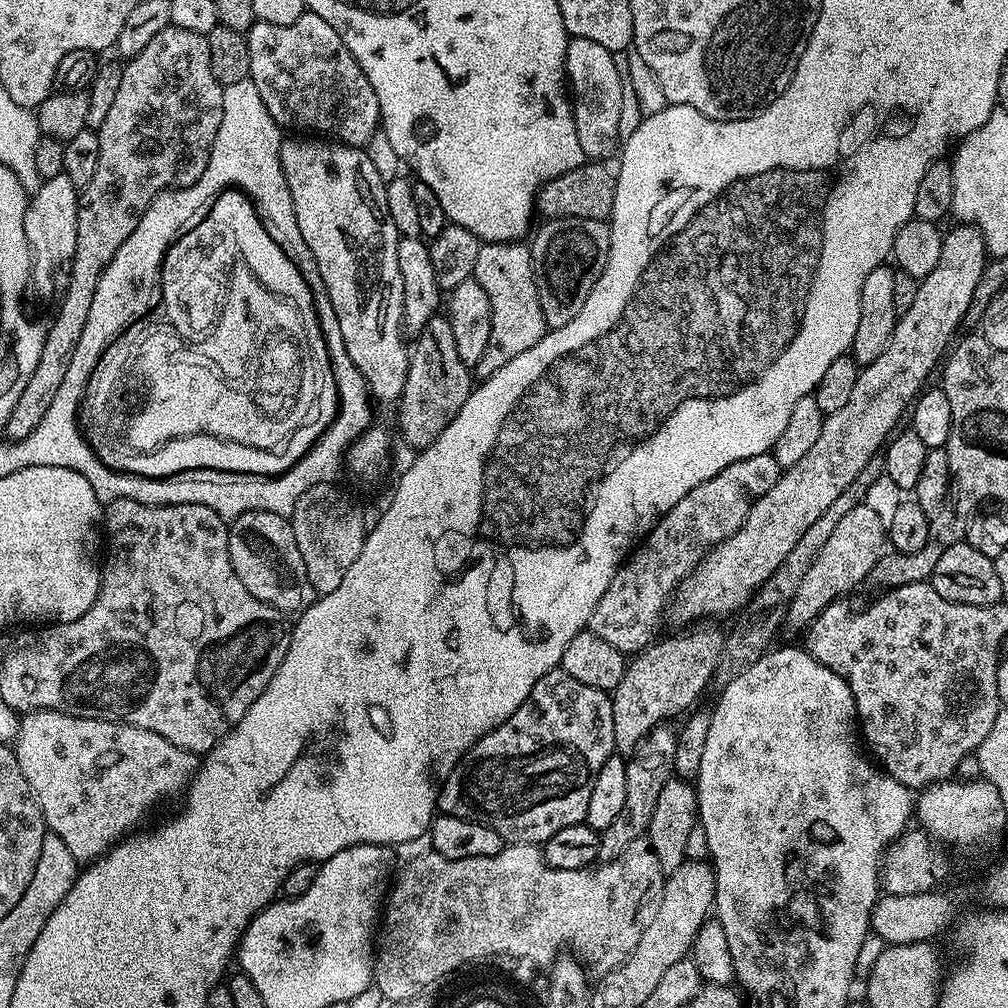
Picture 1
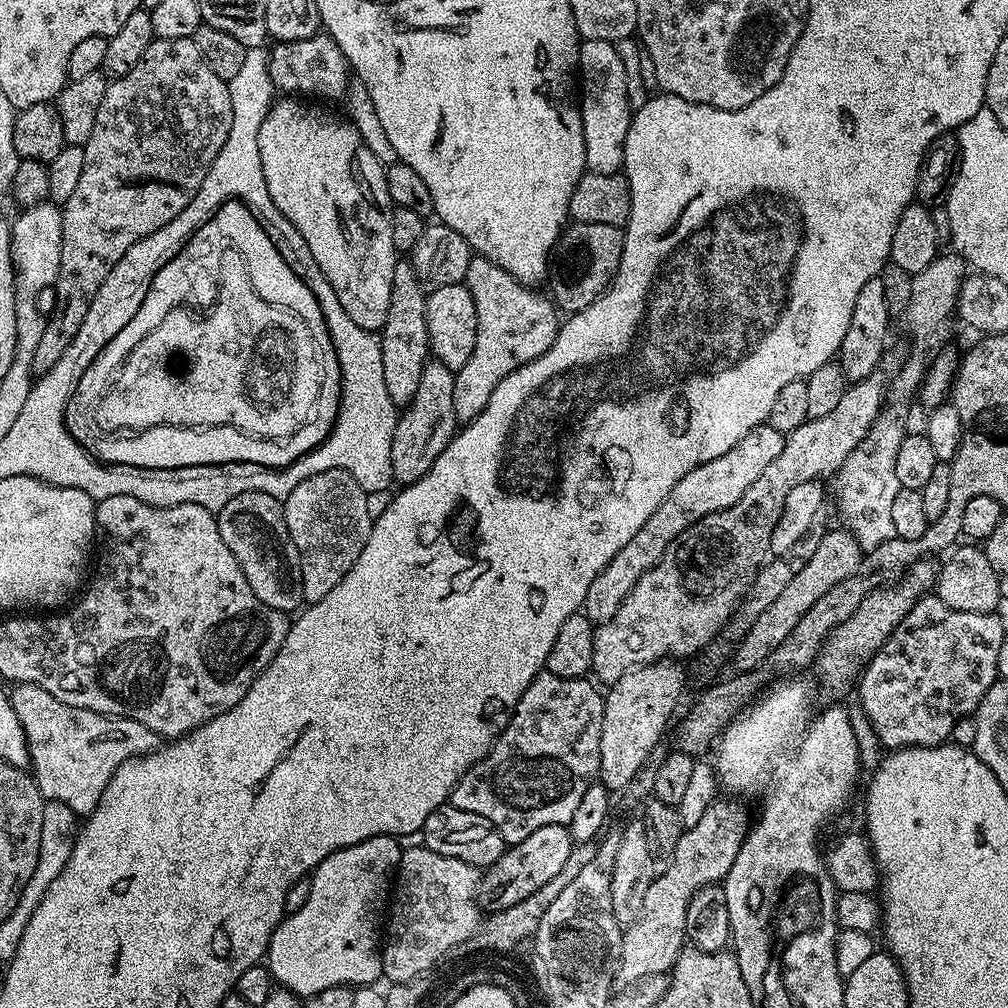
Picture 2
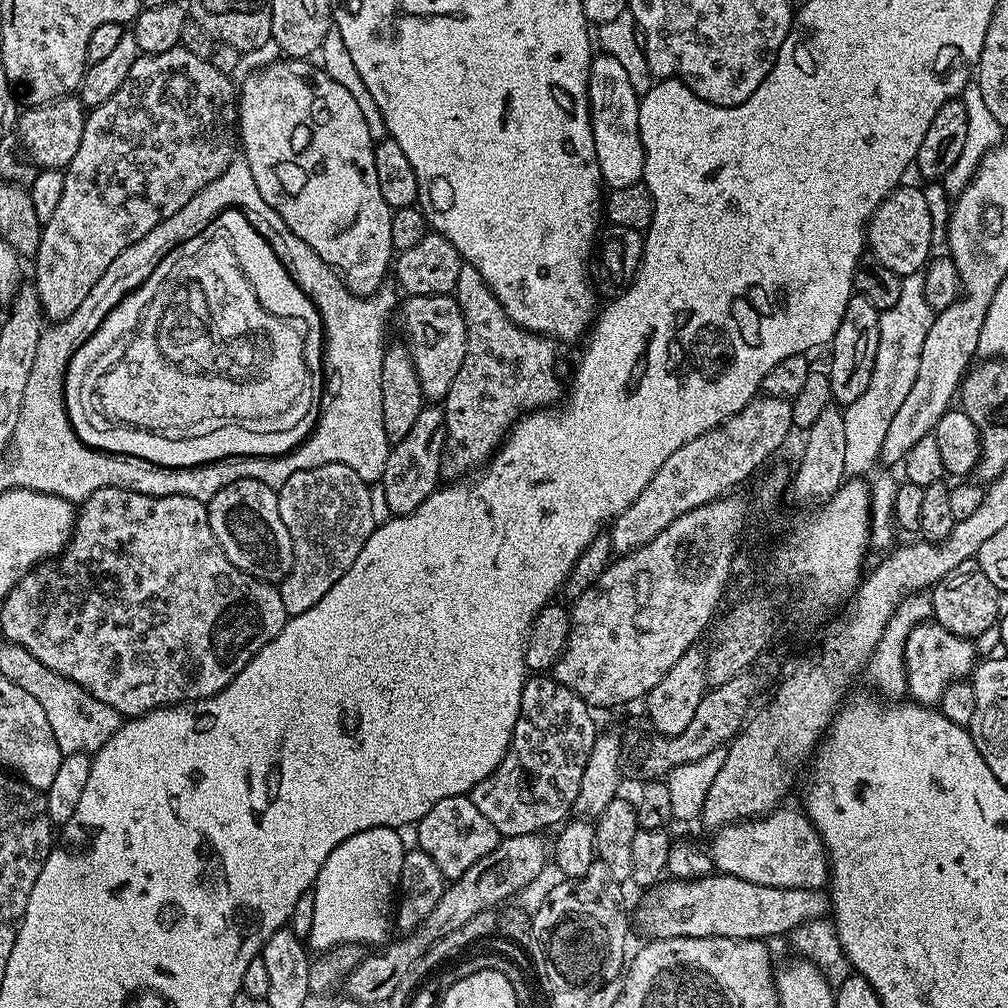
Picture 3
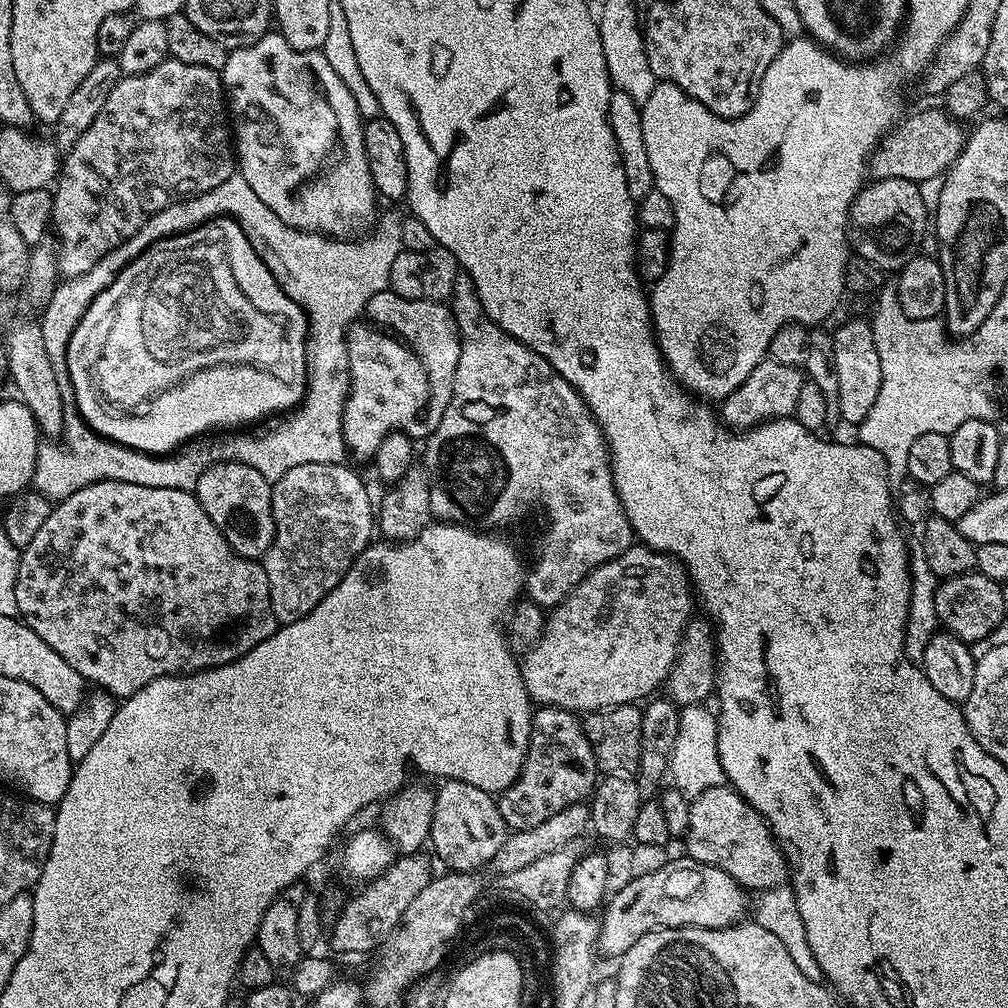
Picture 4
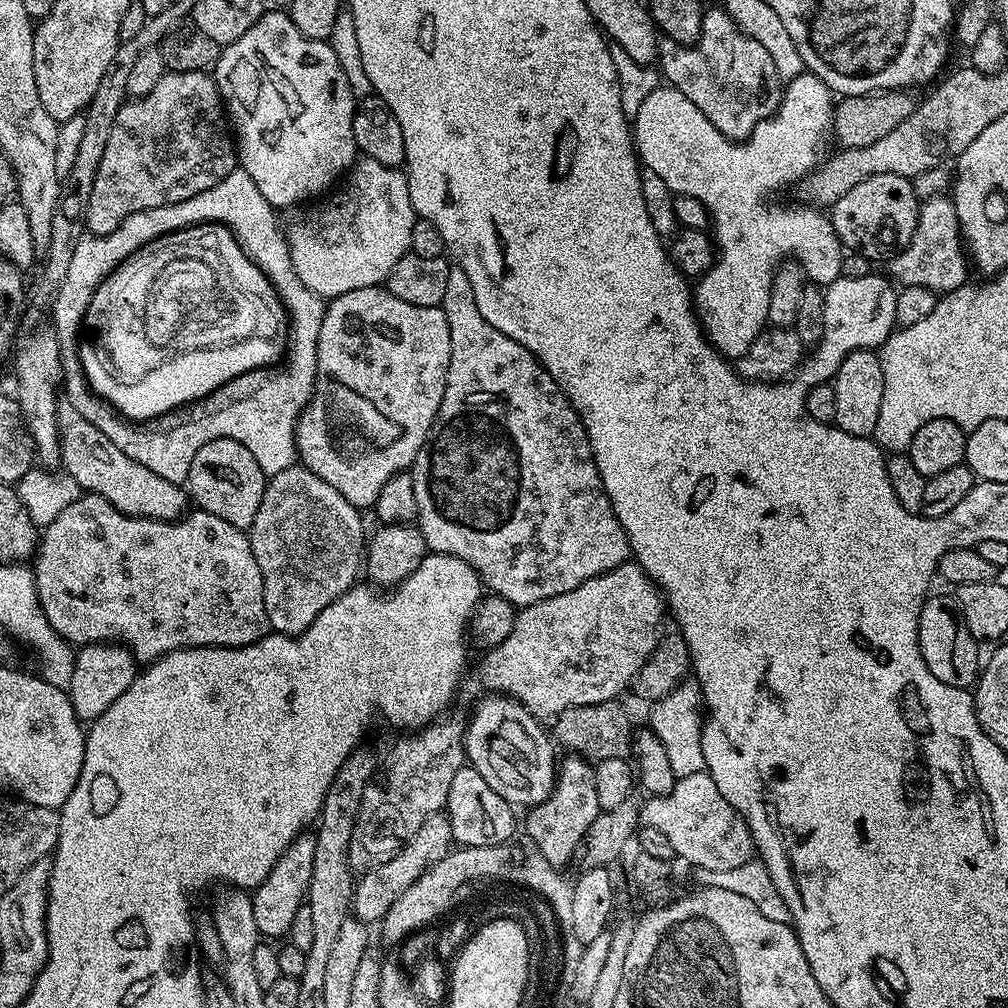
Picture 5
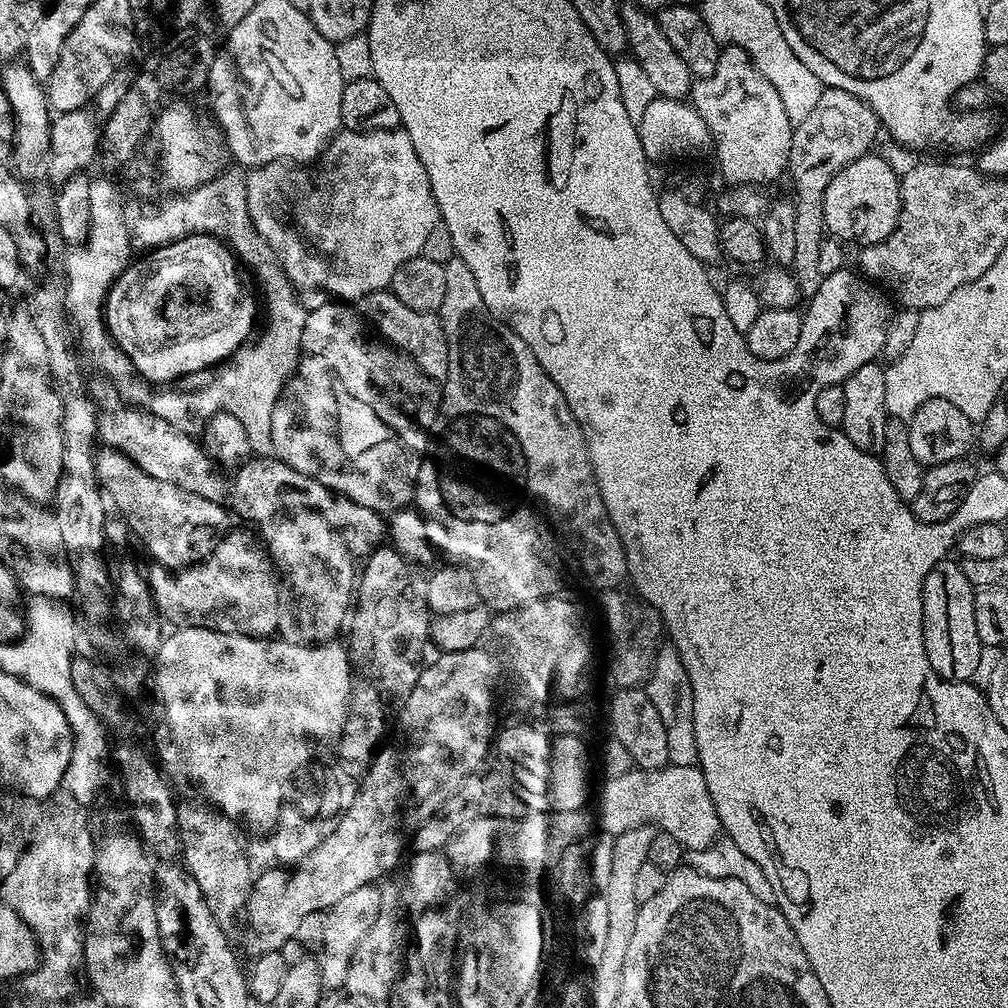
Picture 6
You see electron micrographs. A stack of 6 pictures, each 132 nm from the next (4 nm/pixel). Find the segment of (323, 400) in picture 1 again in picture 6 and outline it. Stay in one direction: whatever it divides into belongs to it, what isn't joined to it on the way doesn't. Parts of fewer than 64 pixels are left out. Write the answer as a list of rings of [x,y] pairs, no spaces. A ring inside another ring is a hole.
[[[187,236],[169,244],[163,244],[160,248],[152,249],[151,252],[143,253],[139,258],[133,260],[128,269],[112,283],[112,288],[108,291],[108,297],[104,303],[104,325],[107,326],[112,341],[124,351],[126,358],[134,366],[137,376],[148,382],[176,382],[179,381],[180,377],[188,376],[191,372],[211,368],[227,361],[228,357],[233,356],[240,347],[248,343],[253,335],[252,323],[255,320],[257,323],[258,320],[258,300],[255,295],[252,297],[244,289],[244,284],[240,281],[241,269],[237,267],[235,259],[226,255],[225,248],[224,241],[218,240],[214,236]]]

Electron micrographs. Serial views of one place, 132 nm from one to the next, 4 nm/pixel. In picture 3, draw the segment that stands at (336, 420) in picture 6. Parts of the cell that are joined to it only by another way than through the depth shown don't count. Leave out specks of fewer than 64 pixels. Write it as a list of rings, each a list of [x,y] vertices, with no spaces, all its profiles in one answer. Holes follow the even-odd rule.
[[[455,295],[446,296],[408,296],[399,305],[400,324],[404,327],[404,336],[408,353],[412,356],[414,370],[418,370],[418,382],[422,382],[424,399],[428,402],[443,401],[450,390],[458,370],[462,370],[462,358],[466,358],[466,322],[462,318],[462,310],[458,306]]]

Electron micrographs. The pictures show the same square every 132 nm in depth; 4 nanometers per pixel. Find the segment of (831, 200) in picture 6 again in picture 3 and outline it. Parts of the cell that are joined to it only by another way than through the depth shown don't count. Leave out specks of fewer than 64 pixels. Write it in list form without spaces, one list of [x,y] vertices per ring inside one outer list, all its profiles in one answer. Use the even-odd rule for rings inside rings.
[[[901,186],[892,192],[888,197],[876,207],[876,212],[872,219],[868,221],[868,234],[866,237],[867,247],[873,252],[875,259],[884,264],[894,274],[900,277],[914,274],[921,271],[927,265],[932,252],[932,208],[928,205],[928,200],[916,188]]]

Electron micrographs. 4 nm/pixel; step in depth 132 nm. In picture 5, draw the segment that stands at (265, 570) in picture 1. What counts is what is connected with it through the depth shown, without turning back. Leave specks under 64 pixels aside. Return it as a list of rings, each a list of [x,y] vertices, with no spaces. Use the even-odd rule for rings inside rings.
[[[222,435],[216,440],[205,440],[201,443],[198,454],[194,454],[194,462],[190,462],[190,474],[186,481],[186,488],[197,509],[214,514],[225,522],[230,522],[230,526],[248,530],[258,513],[258,506],[261,505],[265,483],[264,471],[262,466],[258,466],[254,454],[250,454],[250,450],[242,446],[242,442]]]

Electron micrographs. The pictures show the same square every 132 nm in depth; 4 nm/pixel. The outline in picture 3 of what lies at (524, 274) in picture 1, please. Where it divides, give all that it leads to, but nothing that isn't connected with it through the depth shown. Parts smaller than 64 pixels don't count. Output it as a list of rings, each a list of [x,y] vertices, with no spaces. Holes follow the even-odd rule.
[[[464,263],[458,270],[454,295],[466,322],[466,358],[462,358],[462,370],[442,401],[444,457],[440,475],[448,482],[483,469],[521,416],[555,405],[562,396],[556,377],[557,341],[515,324],[474,266]]]

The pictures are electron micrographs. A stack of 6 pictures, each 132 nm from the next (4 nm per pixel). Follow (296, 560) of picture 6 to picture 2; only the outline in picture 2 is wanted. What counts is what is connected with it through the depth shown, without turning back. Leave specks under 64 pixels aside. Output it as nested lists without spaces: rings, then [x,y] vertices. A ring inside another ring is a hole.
[[[331,468],[304,479],[284,498],[287,529],[299,550],[305,603],[317,604],[330,594],[358,560],[372,529],[367,496],[362,485],[348,471]]]

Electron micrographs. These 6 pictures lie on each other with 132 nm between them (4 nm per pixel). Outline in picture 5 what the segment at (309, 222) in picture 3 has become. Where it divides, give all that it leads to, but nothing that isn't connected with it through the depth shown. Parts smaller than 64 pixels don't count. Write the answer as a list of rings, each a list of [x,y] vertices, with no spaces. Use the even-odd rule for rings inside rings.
[[[265,11],[258,22],[242,34],[242,38],[223,45],[214,79],[234,129],[239,167],[254,178],[254,186],[258,186],[262,198],[266,198],[273,208],[288,210],[311,201],[316,198],[311,196],[319,192],[327,193],[356,163],[358,153],[352,119],[358,100],[353,96],[346,74],[330,44],[306,38],[302,30],[294,26],[287,11]]]

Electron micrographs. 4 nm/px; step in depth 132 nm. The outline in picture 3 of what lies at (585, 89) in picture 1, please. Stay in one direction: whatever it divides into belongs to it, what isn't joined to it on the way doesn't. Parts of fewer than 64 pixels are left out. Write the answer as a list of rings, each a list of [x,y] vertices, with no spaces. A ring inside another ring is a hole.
[[[605,54],[593,55],[588,75],[588,109],[601,181],[609,189],[618,190],[641,183],[644,178],[644,147],[638,126],[640,97],[630,86],[625,67],[616,58]]]

